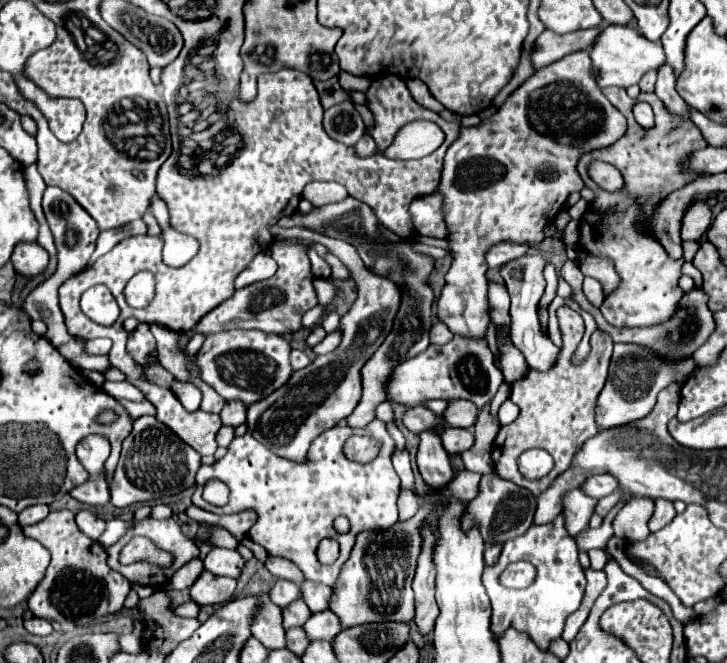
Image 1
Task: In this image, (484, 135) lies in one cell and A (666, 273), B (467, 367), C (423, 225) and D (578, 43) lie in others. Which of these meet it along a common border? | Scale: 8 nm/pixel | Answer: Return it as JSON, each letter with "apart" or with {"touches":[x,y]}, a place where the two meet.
{"A":{"touches":[608,145]},"B":{"touches":[470,337]},"C":{"touches":[444,214]},"D":{"touches":[562,58]}}

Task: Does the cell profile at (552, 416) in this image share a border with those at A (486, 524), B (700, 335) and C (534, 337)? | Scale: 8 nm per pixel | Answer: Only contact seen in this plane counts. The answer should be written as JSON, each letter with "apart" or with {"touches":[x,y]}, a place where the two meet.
{"A":{"touches":[514,483]},"B":{"touches":[607,333]},"C":{"touches":[550,367]}}

